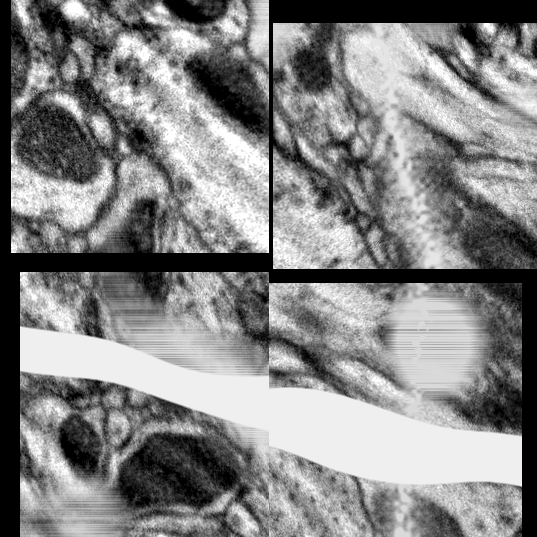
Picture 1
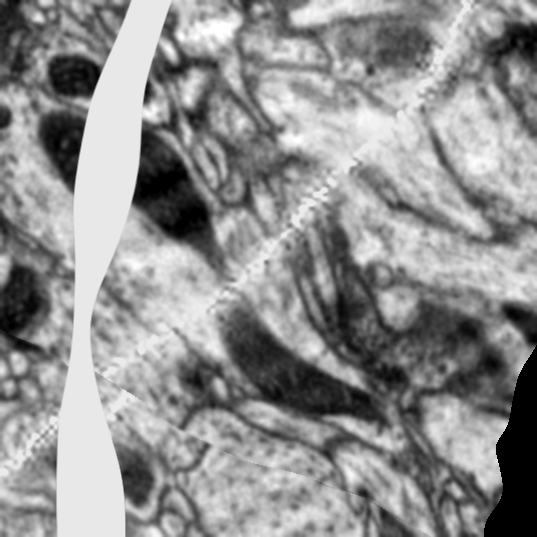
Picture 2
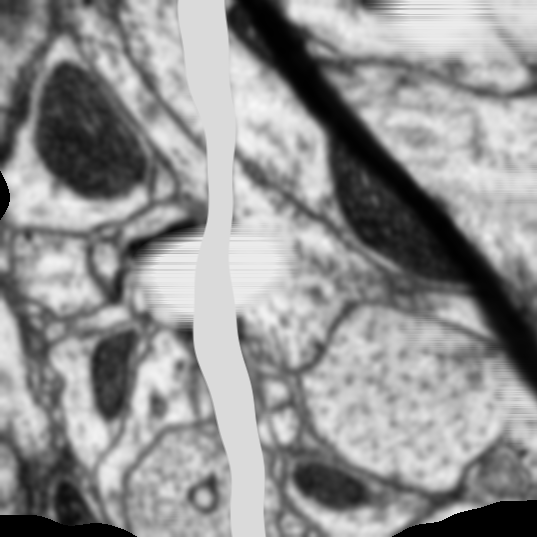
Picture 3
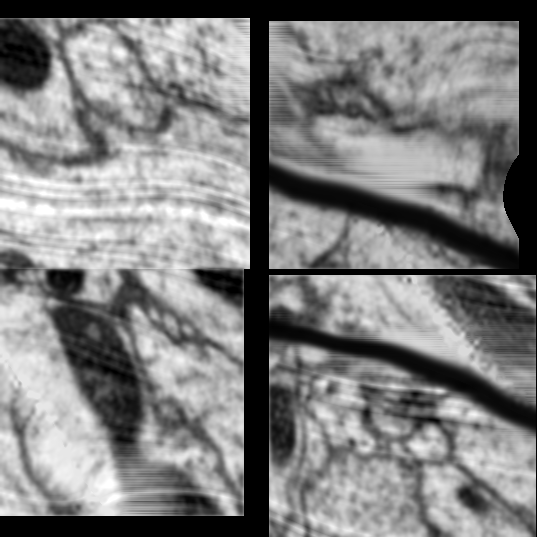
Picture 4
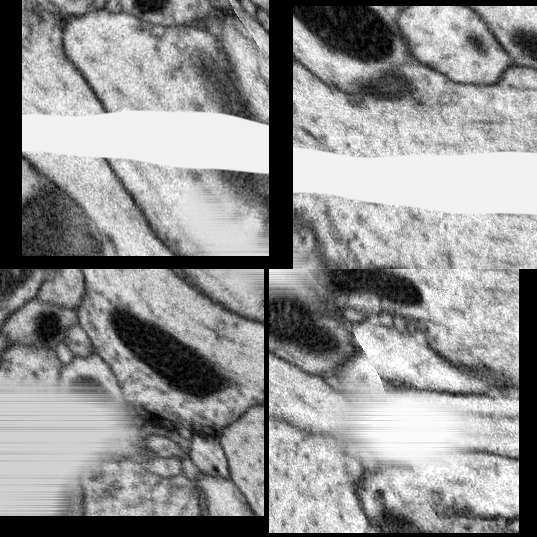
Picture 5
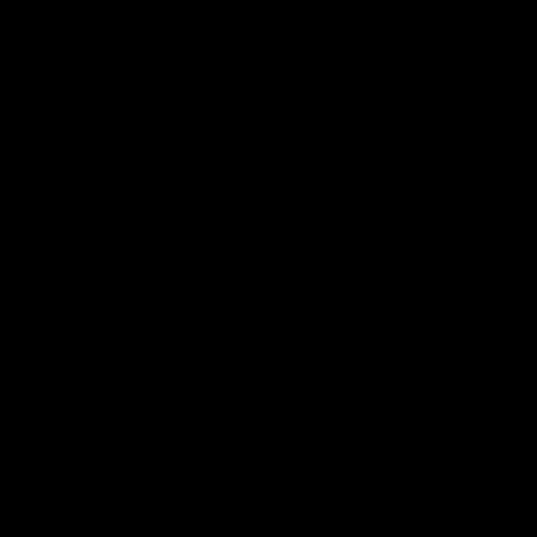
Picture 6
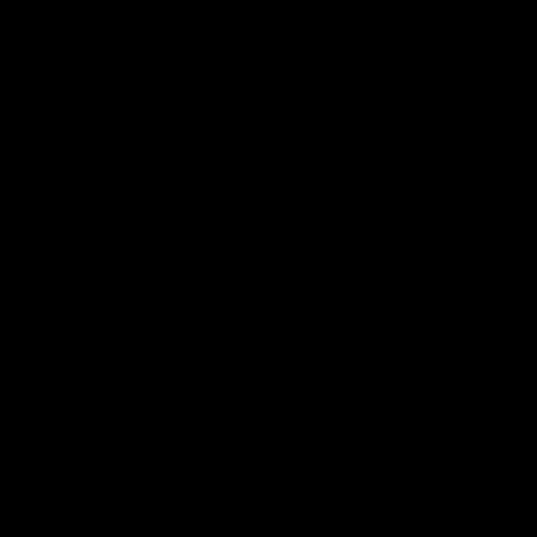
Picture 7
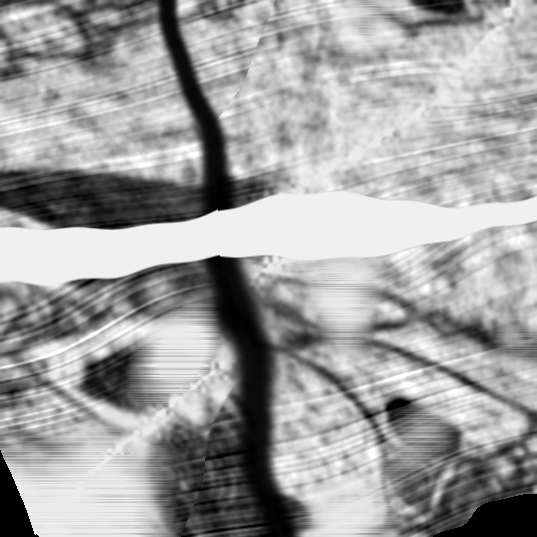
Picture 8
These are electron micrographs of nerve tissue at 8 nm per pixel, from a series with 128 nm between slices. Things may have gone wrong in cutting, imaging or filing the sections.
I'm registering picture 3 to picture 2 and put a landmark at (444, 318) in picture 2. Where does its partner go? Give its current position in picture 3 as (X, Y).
(519, 209)

